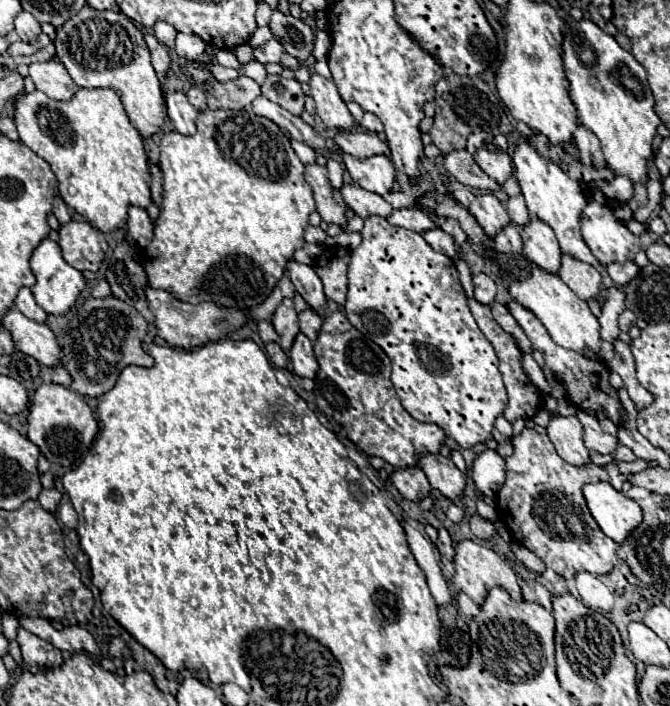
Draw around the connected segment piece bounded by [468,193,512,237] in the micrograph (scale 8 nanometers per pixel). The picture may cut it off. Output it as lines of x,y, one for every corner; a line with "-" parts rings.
492,193
476,197
470,203
468,211
476,217
478,225
484,229
484,233
488,237
498,235
498,231
502,231
502,227
508,227
512,223
512,219
508,217
504,205

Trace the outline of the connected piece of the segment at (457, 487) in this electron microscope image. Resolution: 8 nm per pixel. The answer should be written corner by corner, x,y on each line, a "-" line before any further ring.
422,455
420,467
424,469
430,485
438,489
450,501
462,497
466,487
466,475
452,463
452,459
442,455

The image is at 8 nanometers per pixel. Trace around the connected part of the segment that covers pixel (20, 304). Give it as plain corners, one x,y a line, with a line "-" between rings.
22,287
22,289
18,291
18,297
16,297
16,309
22,311
28,319
34,319
34,321
38,321
38,323
44,323
46,317
48,317
48,313
46,313
42,307
36,305
34,295
32,295
32,291
30,291
28,287

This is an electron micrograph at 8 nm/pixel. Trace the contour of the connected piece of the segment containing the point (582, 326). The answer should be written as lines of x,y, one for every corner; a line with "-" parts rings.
516,261
516,267
526,267
530,265
530,277
516,281
510,285
510,295
514,297
514,301
518,301
520,305
524,305
526,309
530,309
546,327
548,335
554,339
554,343
578,351
580,355
586,355
590,359
600,359
600,327
598,327
598,319
592,315
590,307
586,301
582,301
578,295
574,295
566,283
562,283
560,277
550,275
546,271
542,271
540,267
528,263
528,261

